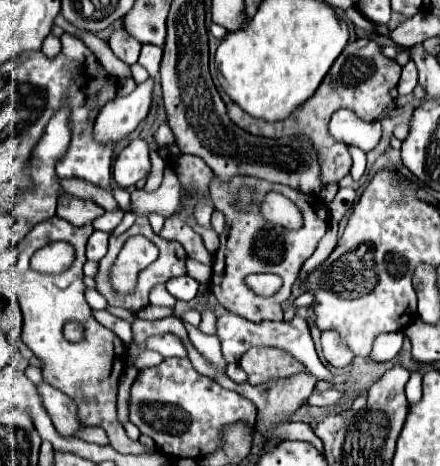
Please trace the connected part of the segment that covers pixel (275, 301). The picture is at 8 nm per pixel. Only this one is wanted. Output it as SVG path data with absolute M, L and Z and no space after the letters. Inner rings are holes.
M214 175L212 183L210 183L210 195L214 201L214 207L220 209L226 217L228 223L228 231L226 231L226 265L224 271L220 275L212 275L212 283L210 283L210 291L216 295L218 303L222 307L226 307L228 311L246 317L248 321L282 321L282 301L286 301L290 297L292 285L300 273L300 267L304 265L304 261L316 251L320 239L324 237L326 229L328 229L328 207L326 203L316 197L316 195L306 195L300 193L292 187L278 183L268 183L264 179L256 179L256 177L232 177L228 181L222 181L220 177ZM240 185L248 185L250 189L256 191L256 203L248 213L238 213L232 205L234 195L238 191ZM276 191L282 193L284 197L288 197L302 213L304 217L304 225L296 231L288 231L284 227L272 225L268 221L264 221L260 205L264 201L264 195ZM250 273L276 273L284 279L284 287L272 295L272 297L258 297L254 295L246 285L244 285L244 277Z

